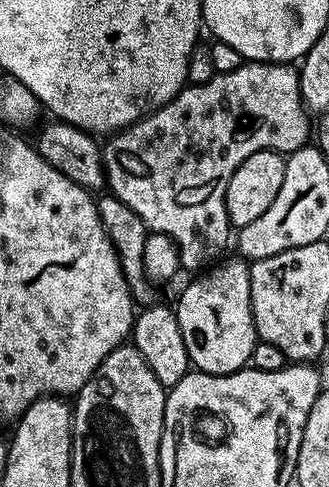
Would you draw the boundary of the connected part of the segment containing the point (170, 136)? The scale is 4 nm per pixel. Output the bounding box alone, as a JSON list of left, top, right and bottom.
[102,61,310,272]

